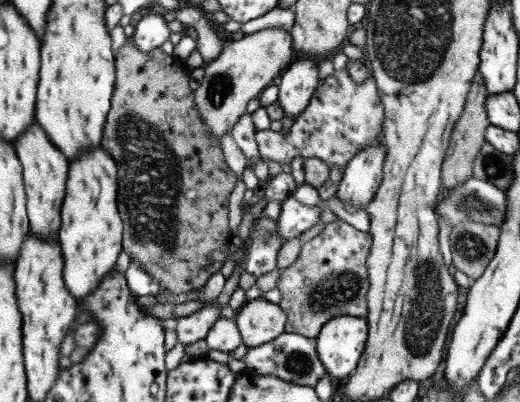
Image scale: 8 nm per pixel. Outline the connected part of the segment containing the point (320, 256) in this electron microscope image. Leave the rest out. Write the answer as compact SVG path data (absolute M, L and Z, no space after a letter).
M339 219L327 223L313 239L305 242L298 258L282 269L277 288L281 292L278 305L285 311L286 332L300 334L310 339L320 335L320 328L329 319L337 316L361 317L368 313L367 293L369 288L366 258L372 238Z

